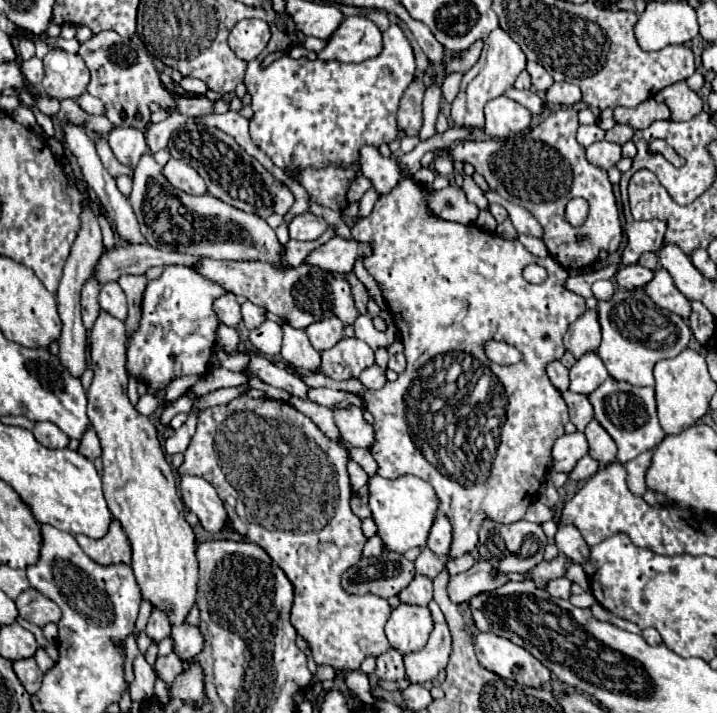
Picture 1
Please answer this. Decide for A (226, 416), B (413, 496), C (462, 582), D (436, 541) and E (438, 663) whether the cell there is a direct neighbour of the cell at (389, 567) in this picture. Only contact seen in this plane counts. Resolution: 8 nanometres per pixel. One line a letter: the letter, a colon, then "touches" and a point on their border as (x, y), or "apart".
A: touches (355, 593)
B: touches (394, 551)
C: apart
D: apart
E: apart

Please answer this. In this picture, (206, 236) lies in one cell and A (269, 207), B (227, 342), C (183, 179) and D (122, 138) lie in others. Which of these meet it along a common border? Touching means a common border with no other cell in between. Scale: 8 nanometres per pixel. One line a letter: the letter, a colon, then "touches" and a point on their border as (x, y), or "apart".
A: touches (235, 207)
B: apart
C: touches (180, 188)
D: touches (139, 158)

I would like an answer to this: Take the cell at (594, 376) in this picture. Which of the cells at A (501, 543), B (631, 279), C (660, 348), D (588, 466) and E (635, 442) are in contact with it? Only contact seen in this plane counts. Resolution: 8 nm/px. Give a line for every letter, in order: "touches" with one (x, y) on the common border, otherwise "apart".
A: apart
B: apart
C: touches (603, 362)
D: apart
E: touches (598, 386)

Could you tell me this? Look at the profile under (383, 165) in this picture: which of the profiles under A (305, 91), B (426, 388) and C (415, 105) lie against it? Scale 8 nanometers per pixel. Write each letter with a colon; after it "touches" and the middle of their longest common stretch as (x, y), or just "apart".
A: touches (362, 147)
B: touches (396, 186)
C: apart

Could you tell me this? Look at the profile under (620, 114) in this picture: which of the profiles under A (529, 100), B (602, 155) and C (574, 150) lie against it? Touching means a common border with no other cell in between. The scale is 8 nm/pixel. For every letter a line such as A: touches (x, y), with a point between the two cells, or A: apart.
A: apart
B: apart
C: apart

